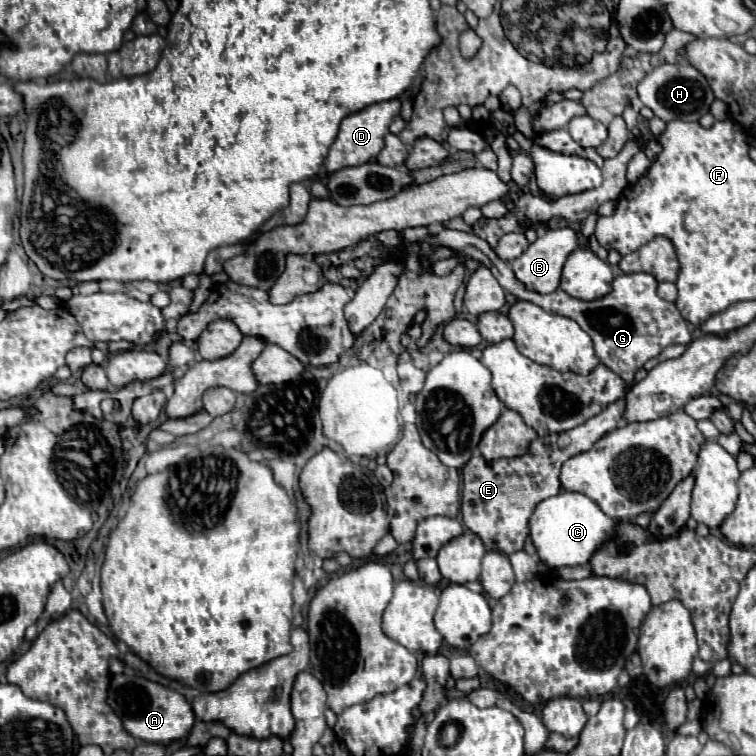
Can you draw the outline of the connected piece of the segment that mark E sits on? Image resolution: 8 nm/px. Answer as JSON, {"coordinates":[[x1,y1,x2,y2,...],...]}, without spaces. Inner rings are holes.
{"coordinates":[[618,399,616,403,608,405,602,413,598,413,598,417,592,417,590,421,586,421,586,425,578,425,578,429,570,429,566,433,560,435,548,435,548,437,536,437,528,449,526,455,522,457,514,457,514,459,494,459,494,461,486,461,482,455,474,455,462,469,462,477,464,477,464,499,462,499,462,519,464,525,476,533,482,543,492,549,492,551,500,551,500,553,514,553,520,551,524,547,524,541,528,537,528,519,534,511,534,507,552,495,560,493,560,467,566,459,584,453,588,449,592,449,592,445,606,435,608,431,614,431,622,421,624,421,624,411,626,411,626,399]]}

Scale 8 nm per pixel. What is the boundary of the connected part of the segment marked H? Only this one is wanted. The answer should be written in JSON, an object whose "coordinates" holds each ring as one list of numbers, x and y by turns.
{"coordinates":[[664,63,656,67,652,73,648,73,640,83,638,83,638,97,640,101,654,111,656,117,662,121,698,121,704,113,708,113,710,103,714,101,714,93,704,79,700,71,696,71,692,65,680,65,680,63]]}

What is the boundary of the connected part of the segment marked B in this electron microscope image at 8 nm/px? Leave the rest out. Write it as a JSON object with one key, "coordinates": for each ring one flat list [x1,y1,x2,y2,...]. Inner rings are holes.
{"coordinates":[[570,227,548,229,540,233,540,237,534,243,530,243,530,247,518,259,512,261,512,271,516,279,520,279,526,285,526,289,536,293,552,293,560,285,560,273,564,261,576,247,578,247,578,235,574,229]]}

